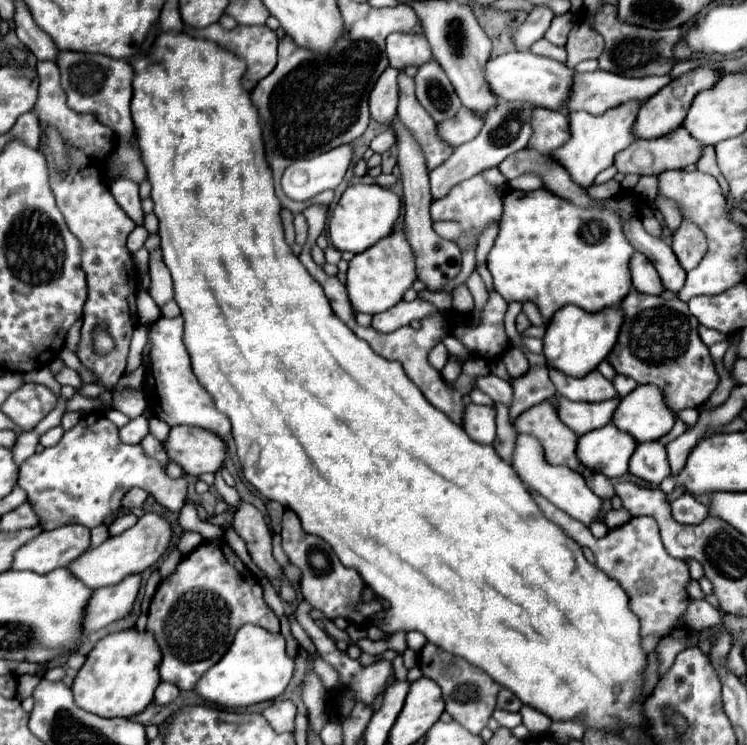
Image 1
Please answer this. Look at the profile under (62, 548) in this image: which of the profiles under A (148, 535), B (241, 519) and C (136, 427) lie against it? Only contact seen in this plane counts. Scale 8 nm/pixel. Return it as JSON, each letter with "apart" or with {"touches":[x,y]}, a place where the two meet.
{"A":{"touches":[79,556]},"B":"apart","C":"apart"}

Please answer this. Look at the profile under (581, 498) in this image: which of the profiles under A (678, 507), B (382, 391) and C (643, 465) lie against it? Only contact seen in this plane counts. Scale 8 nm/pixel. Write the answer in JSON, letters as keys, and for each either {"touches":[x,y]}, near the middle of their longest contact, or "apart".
{"A":"apart","B":{"touches":[519,476]},"C":"apart"}

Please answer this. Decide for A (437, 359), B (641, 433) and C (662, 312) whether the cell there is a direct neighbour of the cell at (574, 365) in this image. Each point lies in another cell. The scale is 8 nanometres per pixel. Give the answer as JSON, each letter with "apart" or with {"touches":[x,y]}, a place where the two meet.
{"A":"apart","B":"apart","C":{"touches":[619,330]}}

